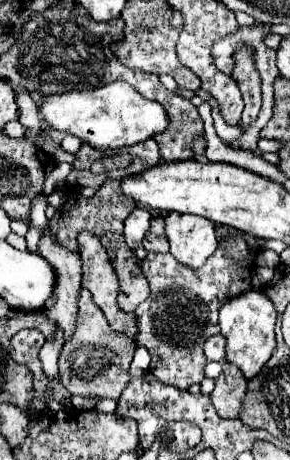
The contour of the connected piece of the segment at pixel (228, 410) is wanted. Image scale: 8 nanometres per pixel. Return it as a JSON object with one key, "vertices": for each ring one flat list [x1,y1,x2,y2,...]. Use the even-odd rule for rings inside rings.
{"vertices":[[225,363,221,375,215,379,215,391,211,393,215,411,221,417,237,419,241,403,245,399,245,391,247,391,247,379,235,365]]}

